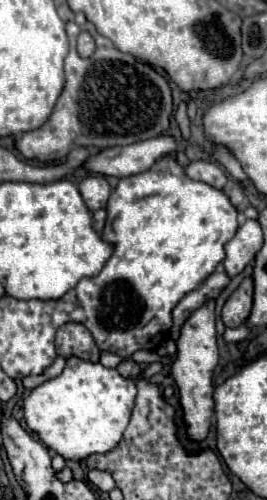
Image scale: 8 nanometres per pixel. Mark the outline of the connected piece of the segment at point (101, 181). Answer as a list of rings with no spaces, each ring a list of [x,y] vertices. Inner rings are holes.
[[[91,174],[79,184],[79,192],[85,200],[85,204],[95,212],[99,208],[105,208],[109,196],[111,196],[111,186],[105,176],[101,174]]]

